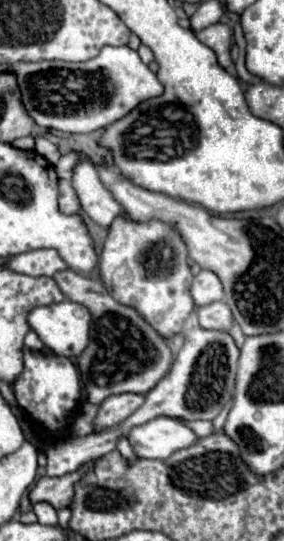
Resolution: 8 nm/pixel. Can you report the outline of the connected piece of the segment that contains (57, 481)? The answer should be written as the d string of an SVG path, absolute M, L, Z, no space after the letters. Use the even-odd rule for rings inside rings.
M84 464L80 470L68 474L68 476L62 476L62 478L50 478L50 476L44 476L36 482L34 490L30 492L30 500L32 502L50 502L56 510L58 508L66 508L68 502L72 500L72 482L76 482L76 478L80 478L80 474L84 474L84 470L88 470L88 466L92 464Z

